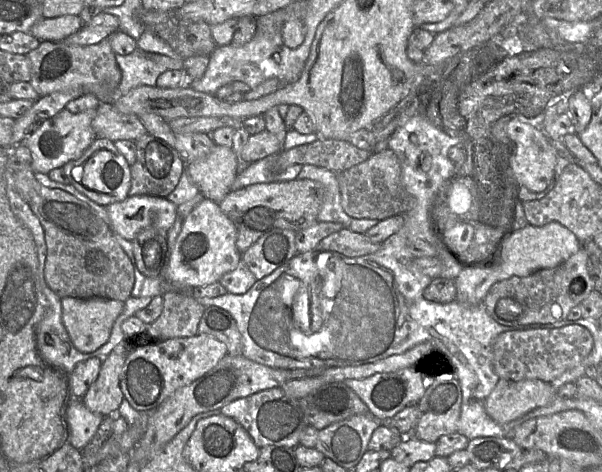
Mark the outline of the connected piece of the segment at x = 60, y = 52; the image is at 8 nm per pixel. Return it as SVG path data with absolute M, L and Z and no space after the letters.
M110 38L84 46L66 42L41 41L40 45L27 56L31 63L30 83L40 97L59 91L81 91L84 94L94 94L100 102L112 103L112 94L122 77Z

